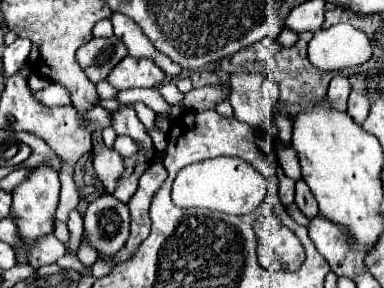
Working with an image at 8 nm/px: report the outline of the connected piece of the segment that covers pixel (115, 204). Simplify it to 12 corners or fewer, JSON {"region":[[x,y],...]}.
{"region":[[113,193],[85,213],[87,241],[111,255],[129,233],[129,211]]}

